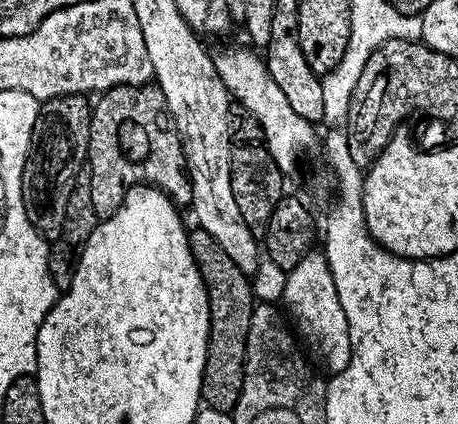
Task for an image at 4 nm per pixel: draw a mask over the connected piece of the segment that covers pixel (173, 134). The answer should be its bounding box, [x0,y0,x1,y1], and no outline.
[86,84,192,219]

